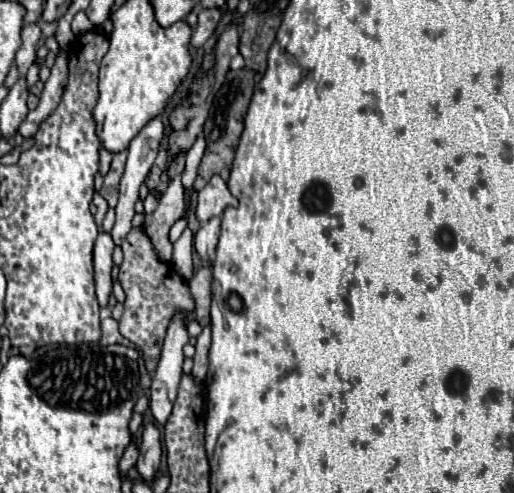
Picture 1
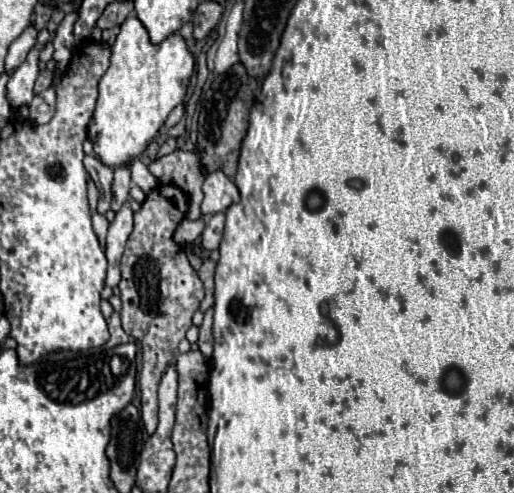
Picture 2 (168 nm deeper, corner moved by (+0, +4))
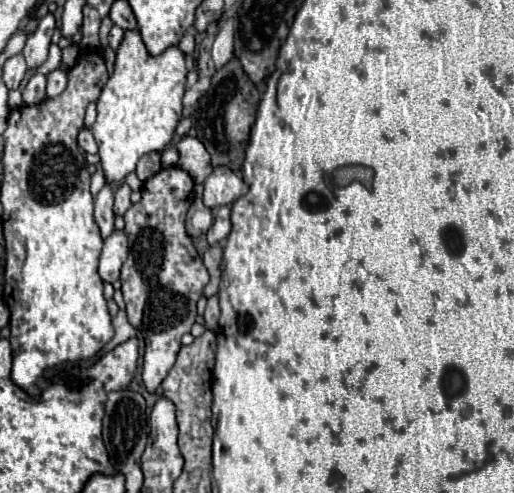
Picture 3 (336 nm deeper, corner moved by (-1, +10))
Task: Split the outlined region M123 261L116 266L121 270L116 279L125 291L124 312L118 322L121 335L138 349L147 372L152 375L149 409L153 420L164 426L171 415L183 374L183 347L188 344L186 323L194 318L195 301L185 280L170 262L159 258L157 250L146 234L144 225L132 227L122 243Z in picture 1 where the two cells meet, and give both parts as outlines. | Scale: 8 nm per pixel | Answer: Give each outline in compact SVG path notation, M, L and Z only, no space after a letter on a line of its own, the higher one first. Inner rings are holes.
M144 225L132 227L131 232L122 243L123 261L116 266L121 270L116 279L125 291L124 312L118 322L121 335L129 340L138 349L143 357L145 368L153 375L157 369L164 338L171 319L181 314L188 322L194 318L195 301L190 291L189 281L185 280L170 262L159 258L157 250L146 234Z
M177 314L171 319L157 369L152 375L149 409L152 413L151 420L161 427L171 415L183 374L185 359L183 347L188 344L190 339L186 323L181 314Z

